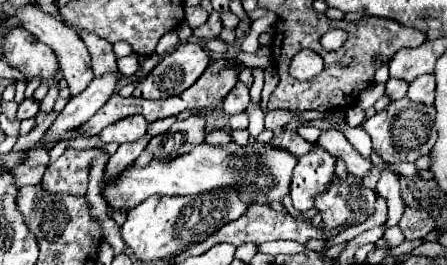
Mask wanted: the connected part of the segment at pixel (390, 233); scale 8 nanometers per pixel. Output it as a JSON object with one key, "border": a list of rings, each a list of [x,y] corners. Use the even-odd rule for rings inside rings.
{"border":[[[398,226],[387,228],[383,238],[391,247],[397,247],[404,241],[404,236],[401,229]]]}

